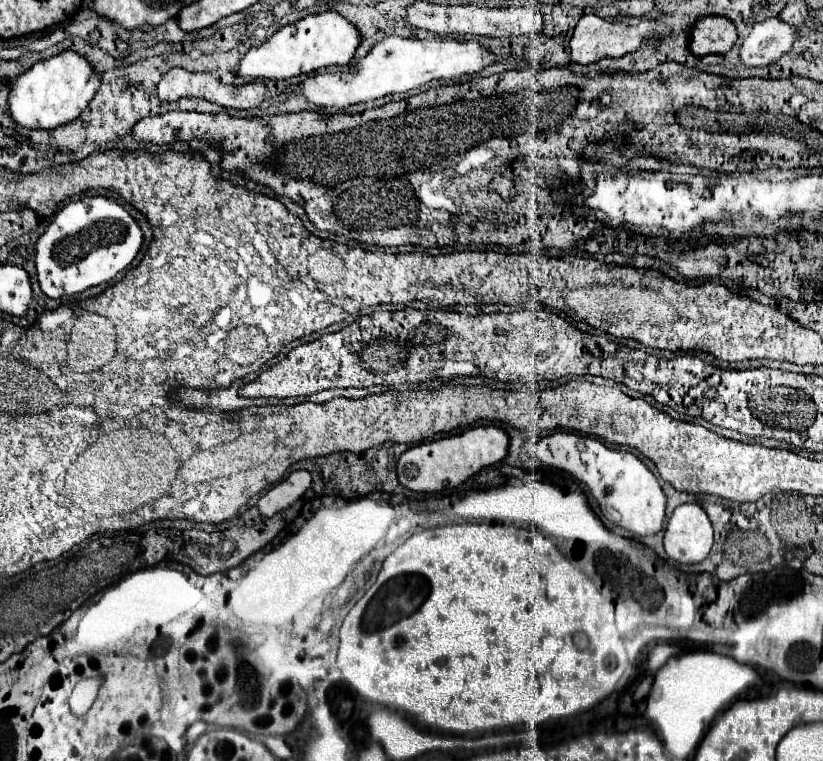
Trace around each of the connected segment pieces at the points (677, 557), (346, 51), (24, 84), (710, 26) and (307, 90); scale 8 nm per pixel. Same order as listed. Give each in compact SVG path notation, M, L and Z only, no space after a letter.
M699 504L675 508L665 530L665 552L679 564L703 562L713 546L713 526Z
M323 12L317 16L307 16L295 24L287 24L277 30L263 46L251 48L235 76L245 80L289 80L293 76L311 74L327 66L345 66L359 46L359 32L337 12Z
M61 52L49 60L33 64L23 72L9 92L9 114L15 124L33 130L51 130L75 120L91 102L99 88L101 76L93 72L89 62L77 52Z
M707 16L695 24L691 52L695 56L727 54L737 42L737 26L725 16Z
M387 36L377 42L365 58L355 66L337 74L317 74L303 84L289 86L283 94L287 98L303 96L313 106L335 106L345 108L357 102L369 102L375 98L403 94L413 88L425 86L433 80L451 80L461 74L473 74L487 64L497 62L497 56L491 56L487 48L481 48L475 40L455 42L455 40L407 40L399 36Z

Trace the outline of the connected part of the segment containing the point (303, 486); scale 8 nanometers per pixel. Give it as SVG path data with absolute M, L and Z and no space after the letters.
M307 470L291 472L287 480L273 486L265 496L261 496L261 500L257 502L257 508L263 516L271 518L287 510L295 500L299 500L309 486L311 486L311 474Z

